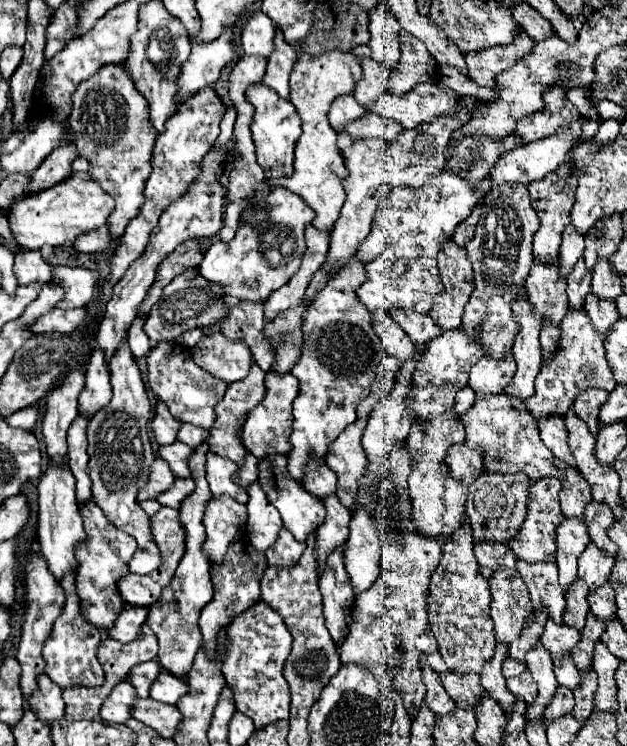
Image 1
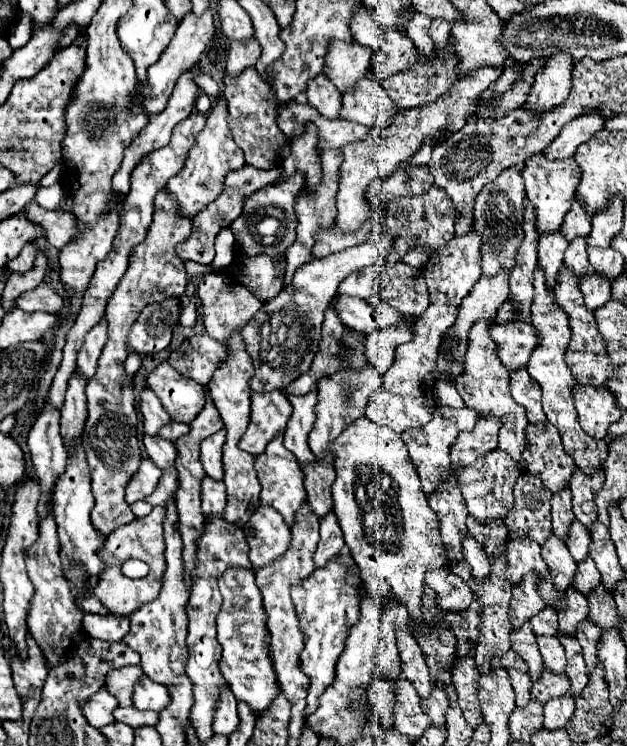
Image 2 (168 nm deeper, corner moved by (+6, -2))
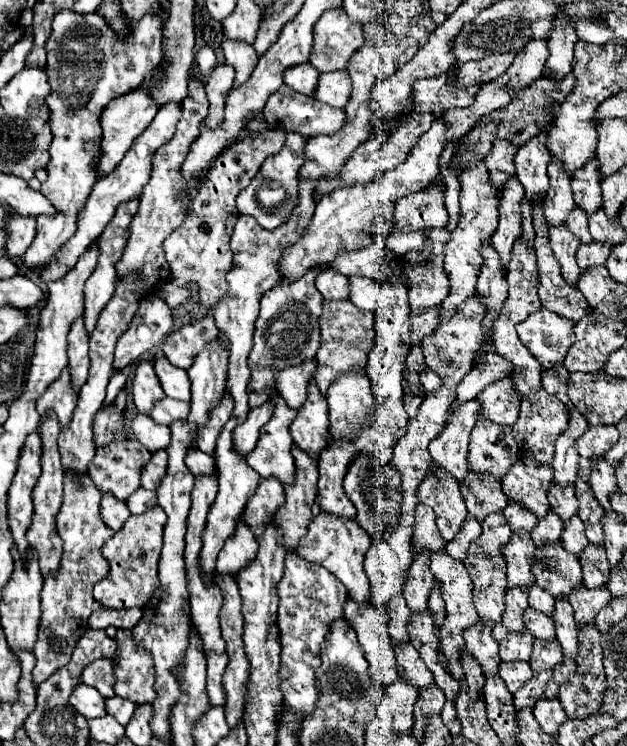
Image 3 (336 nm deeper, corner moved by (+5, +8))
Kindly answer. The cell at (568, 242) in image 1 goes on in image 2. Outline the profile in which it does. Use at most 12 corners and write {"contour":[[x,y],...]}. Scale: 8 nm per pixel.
{"contour":[[575,197],[563,221],[567,241],[591,233],[591,213]]}

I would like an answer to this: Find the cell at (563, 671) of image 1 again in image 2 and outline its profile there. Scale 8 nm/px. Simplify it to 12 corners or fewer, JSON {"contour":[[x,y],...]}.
{"contour":[[537,637],[547,669],[563,673],[565,651],[557,637]]}

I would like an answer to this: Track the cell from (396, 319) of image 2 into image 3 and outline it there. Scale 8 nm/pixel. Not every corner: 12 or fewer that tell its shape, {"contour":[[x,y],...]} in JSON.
{"contour":[[350,277],[350,301],[376,311],[378,283],[368,277]]}

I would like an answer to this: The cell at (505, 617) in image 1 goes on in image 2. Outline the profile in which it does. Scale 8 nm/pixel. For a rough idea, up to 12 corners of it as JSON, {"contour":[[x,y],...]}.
{"contour":[[469,533],[461,547],[465,561],[473,567],[473,579],[487,577],[487,555]]}

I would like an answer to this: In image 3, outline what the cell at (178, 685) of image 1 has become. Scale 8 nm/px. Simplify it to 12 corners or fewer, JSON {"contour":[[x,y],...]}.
{"contour":[[128,629],[116,635],[116,695],[156,699],[154,661]]}

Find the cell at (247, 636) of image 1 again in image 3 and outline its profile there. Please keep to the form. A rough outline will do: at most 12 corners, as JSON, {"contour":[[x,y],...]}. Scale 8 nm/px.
{"contour":[[240,519],[218,555],[216,573],[236,577],[256,557],[252,531]]}

